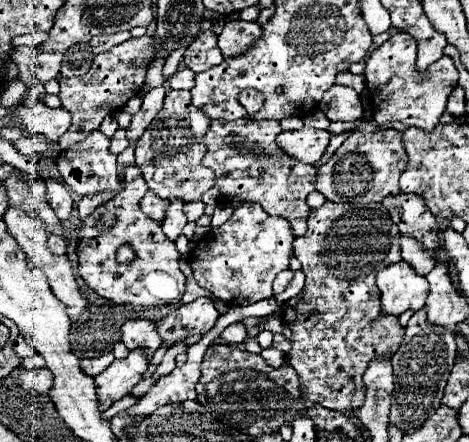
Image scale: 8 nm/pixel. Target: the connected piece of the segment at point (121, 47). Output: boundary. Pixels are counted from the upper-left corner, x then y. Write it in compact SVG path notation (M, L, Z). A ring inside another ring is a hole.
M143 35L139 39L131 37L125 43L115 45L107 53L97 55L93 59L91 69L85 75L69 77L69 79L61 77L59 79L59 83L61 83L61 91L59 91L61 105L73 113L71 127L59 139L61 151L83 141L91 131L95 131L101 125L101 121L107 115L115 115L117 111L121 111L127 105L127 101L131 97L139 95L139 89L145 83L145 75L147 75L147 67L149 67L153 51L155 51L155 41L151 35Z

